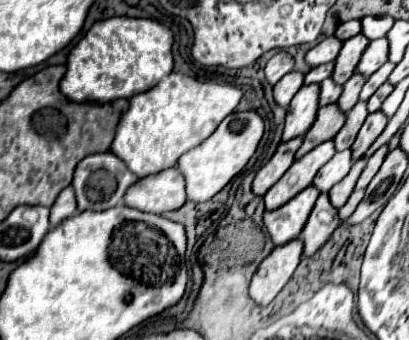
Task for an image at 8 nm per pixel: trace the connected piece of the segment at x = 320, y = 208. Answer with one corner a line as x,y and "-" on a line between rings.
321,194
301,232
301,240
305,242
305,256
313,256
315,252
319,252
339,224
341,218
337,214
337,208
331,206
327,194

